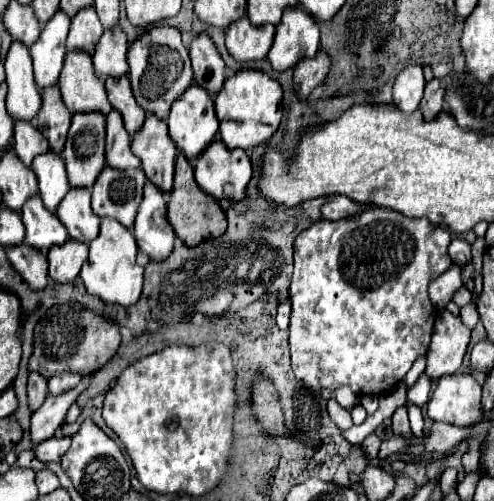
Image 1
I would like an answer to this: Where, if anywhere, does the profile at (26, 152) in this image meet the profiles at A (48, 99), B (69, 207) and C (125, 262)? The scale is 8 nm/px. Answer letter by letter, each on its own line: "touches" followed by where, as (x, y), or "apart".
A: touches (42, 134)
B: apart
C: apart

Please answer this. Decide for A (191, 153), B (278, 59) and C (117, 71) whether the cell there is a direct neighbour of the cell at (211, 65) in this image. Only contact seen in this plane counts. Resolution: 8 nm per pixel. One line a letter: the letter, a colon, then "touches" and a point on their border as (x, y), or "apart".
A: touches (203, 89)
B: apart
C: apart

